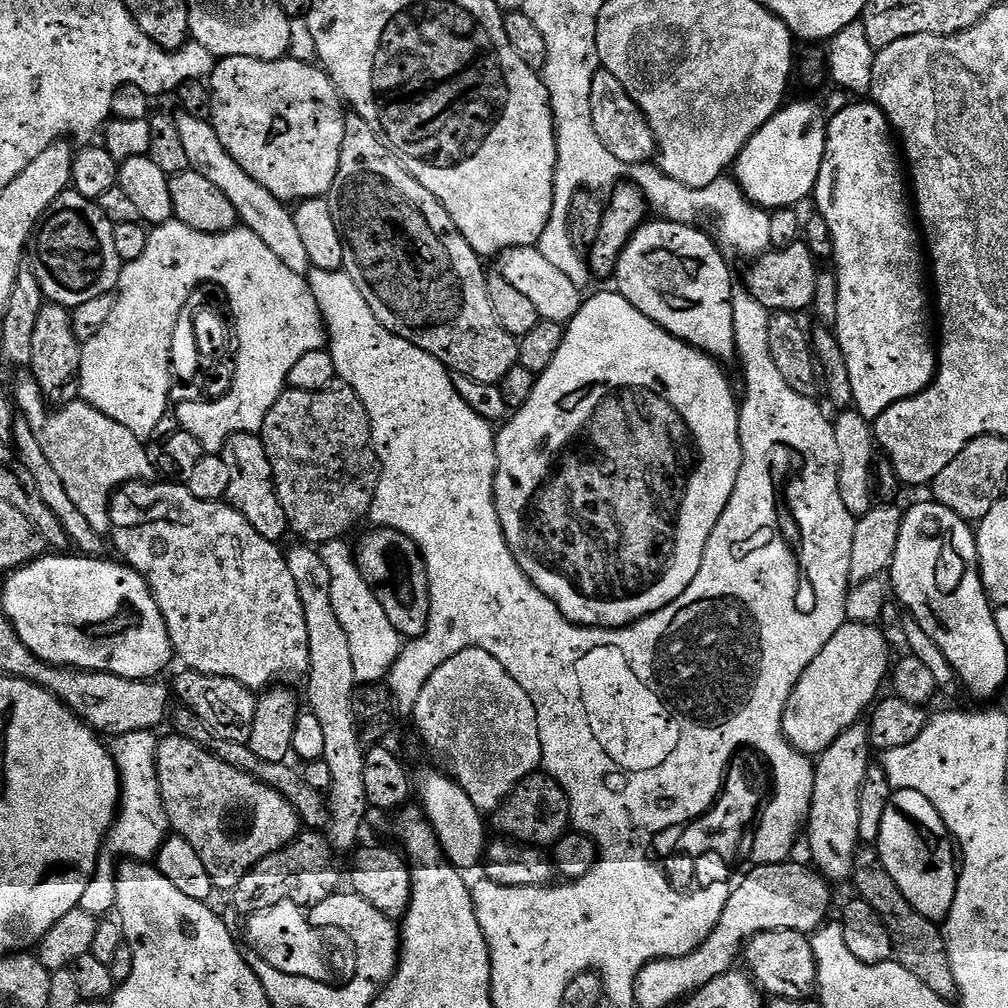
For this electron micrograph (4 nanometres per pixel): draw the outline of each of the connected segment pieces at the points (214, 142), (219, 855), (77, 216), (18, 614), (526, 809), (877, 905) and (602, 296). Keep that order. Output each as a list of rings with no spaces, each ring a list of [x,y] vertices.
[[[177,111],[175,117],[178,135],[182,137],[182,147],[186,150],[189,169],[202,174],[202,178],[214,182],[214,186],[218,186],[218,190],[222,190],[222,194],[226,194],[226,198],[230,198],[239,223],[243,227],[254,230],[254,234],[258,234],[258,238],[262,238],[262,242],[266,242],[267,248],[288,269],[294,270],[294,274],[307,277],[312,263],[306,256],[304,243],[298,235],[298,226],[294,226],[293,209],[283,201],[274,198],[270,194],[270,190],[258,186],[258,182],[254,182],[254,178],[250,178],[250,174],[246,174],[246,170],[242,170],[242,166],[238,166],[238,162],[234,162],[234,158],[230,158],[226,146],[222,146],[218,134],[212,129],[209,121],[194,118],[181,111]]]
[[[171,735],[165,740],[161,739],[156,745],[158,786],[171,831],[190,842],[194,850],[198,850],[198,858],[202,858],[202,866],[206,866],[206,874],[210,874],[213,889],[236,888],[241,878],[255,864],[262,862],[262,858],[282,850],[300,835],[302,825],[298,814],[286,802],[286,798],[282,798],[282,794],[278,794],[261,780],[256,780],[234,766],[226,766],[226,762],[218,762],[218,758],[206,754],[206,750],[202,750],[185,736]]]
[[[66,190],[57,200],[50,202],[46,214],[38,221],[36,228],[32,232],[32,238],[28,241],[26,260],[31,267],[34,278],[38,278],[38,286],[42,286],[45,301],[53,304],[61,304],[61,306],[69,310],[82,306],[82,302],[94,302],[94,298],[115,293],[120,282],[122,261],[118,258],[118,249],[114,247],[114,225],[108,221],[106,214],[102,214],[102,210],[97,201],[82,198],[82,194],[78,194],[75,190]]]
[[[45,554],[26,567],[17,568],[5,579],[8,581],[4,584],[3,615],[7,616],[24,645],[48,664],[109,672],[127,680],[159,677],[159,672],[174,660],[162,610],[158,610],[158,602],[154,602],[148,583],[134,569],[115,559],[104,559],[83,554]]]
[[[537,770],[526,777],[518,787],[505,798],[504,803],[491,813],[490,824],[497,828],[501,837],[517,844],[535,846],[541,850],[551,849],[560,841],[570,828],[568,799],[560,783]]]
[[[861,846],[856,849],[850,884],[851,887],[856,887],[855,895],[864,900],[866,906],[871,906],[878,918],[882,918],[882,926],[886,926],[886,931],[890,934],[895,963],[906,966],[906,970],[910,970],[910,974],[930,986],[930,990],[934,990],[938,998],[955,1001],[958,995],[954,973],[950,959],[947,958],[941,925],[937,921],[922,918],[922,914],[918,914],[918,910],[914,910],[910,902],[906,902],[902,890],[898,890],[898,882],[894,882],[894,878],[890,878],[890,873],[886,871],[886,866],[882,866],[882,858],[875,847]]]
[[[615,290],[600,292],[597,296],[590,297],[589,300],[587,297],[581,303],[576,317],[568,321],[564,330],[562,350],[558,350],[554,362],[550,362],[548,369],[537,379],[534,394],[530,394],[530,402],[526,402],[526,406],[515,409],[507,423],[499,429],[496,437],[494,494],[496,495],[498,518],[502,522],[502,534],[510,546],[518,566],[526,574],[526,578],[530,578],[530,582],[534,582],[534,586],[538,586],[538,590],[542,590],[542,594],[546,594],[546,598],[550,598],[550,602],[554,602],[554,606],[558,606],[560,613],[571,624],[581,624],[583,628],[624,628],[635,620],[641,620],[670,606],[670,602],[677,600],[686,590],[686,586],[690,586],[690,582],[694,582],[694,574],[698,574],[698,570],[702,566],[702,554],[706,554],[706,542],[710,542],[710,534],[714,530],[718,518],[722,518],[722,510],[726,510],[726,502],[730,502],[730,498],[734,494],[734,486],[738,482],[738,470],[742,470],[744,465],[740,445],[740,404],[737,393],[736,396],[732,393],[732,384],[728,381],[727,374],[720,368],[723,368],[721,361],[712,359],[705,352],[700,352],[694,346],[674,338],[674,334],[662,330],[662,326],[658,326],[653,320],[646,318],[646,314],[642,314],[642,310],[630,306],[630,302],[626,302],[626,298],[619,292]]]

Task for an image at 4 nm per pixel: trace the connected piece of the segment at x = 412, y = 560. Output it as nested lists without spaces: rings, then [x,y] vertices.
[[[373,527],[360,540],[360,545],[355,545],[354,555],[356,566],[364,575],[366,582],[377,596],[378,602],[386,610],[386,615],[394,630],[404,638],[415,638],[422,635],[430,618],[430,586],[428,585],[428,568],[424,565],[424,555],[420,553],[420,547],[413,540],[406,538],[400,532],[389,528]]]

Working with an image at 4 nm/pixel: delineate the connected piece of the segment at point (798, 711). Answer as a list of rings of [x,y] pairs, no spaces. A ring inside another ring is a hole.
[[[845,622],[838,634],[822,646],[822,654],[806,666],[802,678],[798,678],[786,702],[782,730],[784,737],[805,756],[815,758],[825,752],[834,738],[857,723],[877,703],[880,687],[883,684],[885,687],[890,676],[888,640],[878,629],[870,624]]]

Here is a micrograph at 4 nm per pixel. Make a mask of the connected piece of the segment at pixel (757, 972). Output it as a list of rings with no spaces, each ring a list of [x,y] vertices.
[[[774,929],[750,937],[743,946],[742,964],[761,993],[769,997],[778,1000],[807,1000],[817,995],[818,966],[812,941],[805,933]]]

